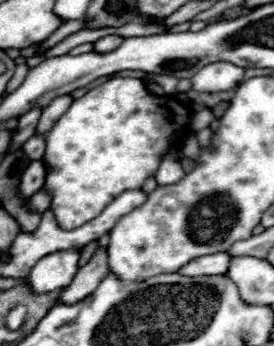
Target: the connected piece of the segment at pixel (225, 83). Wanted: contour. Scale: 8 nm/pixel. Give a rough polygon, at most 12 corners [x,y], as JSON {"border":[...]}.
{"border":[[213,62],[191,78],[197,92],[237,88],[245,68]]}

